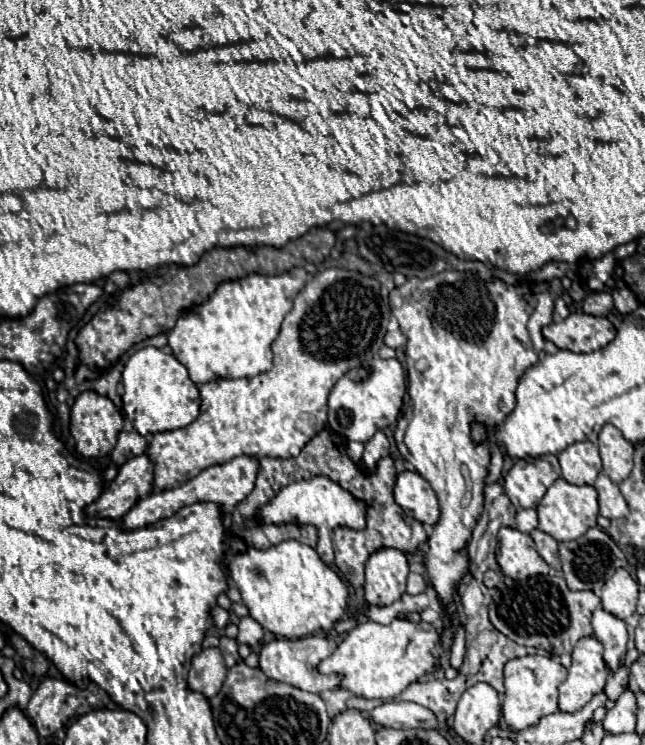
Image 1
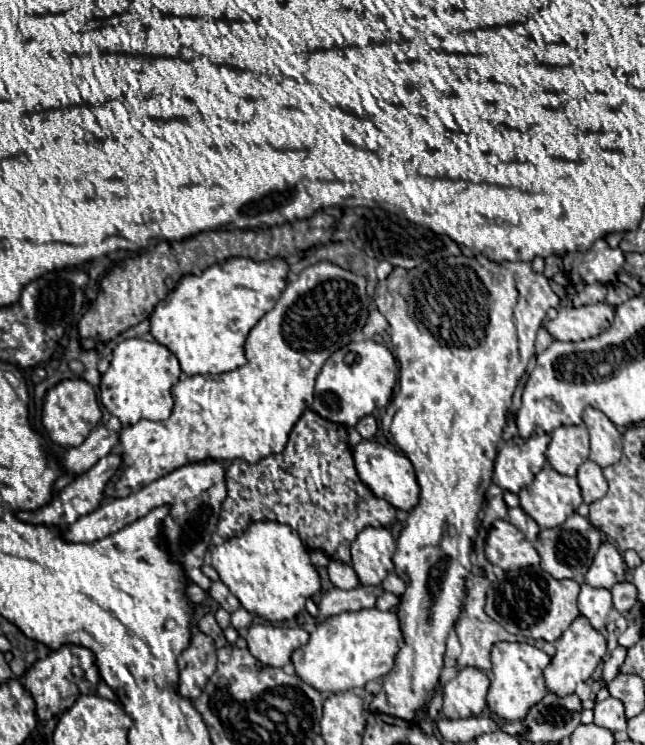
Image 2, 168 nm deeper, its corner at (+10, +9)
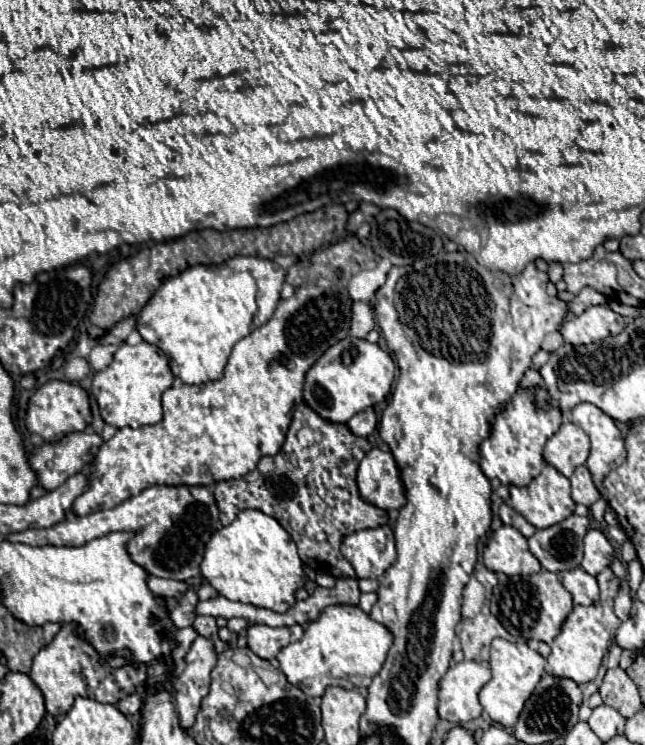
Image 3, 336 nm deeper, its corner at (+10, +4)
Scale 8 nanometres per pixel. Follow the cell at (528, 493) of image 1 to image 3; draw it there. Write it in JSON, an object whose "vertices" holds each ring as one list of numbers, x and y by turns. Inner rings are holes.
{"vertices":[[541,384,535,388,517,388,511,400,495,414,491,432,479,446,481,470,489,480,499,480,505,486,527,486,543,470,543,446,559,430,559,426,561,408]]}

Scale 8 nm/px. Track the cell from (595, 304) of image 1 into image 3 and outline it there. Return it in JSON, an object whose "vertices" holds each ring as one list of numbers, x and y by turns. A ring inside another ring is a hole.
{"vertices":[[583,288,571,302,569,302,569,310,579,316,581,312,585,312,589,306,595,306,595,304,607,304,607,298,603,294,599,294,597,290,593,288]]}

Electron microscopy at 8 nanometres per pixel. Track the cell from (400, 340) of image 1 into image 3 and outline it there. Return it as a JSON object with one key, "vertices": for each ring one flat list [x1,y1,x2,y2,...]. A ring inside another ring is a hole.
{"vertices":[[353,302,353,316,351,316,351,326,349,334,357,338,365,338,369,330,375,328,375,318,371,312,371,306,365,302]]}

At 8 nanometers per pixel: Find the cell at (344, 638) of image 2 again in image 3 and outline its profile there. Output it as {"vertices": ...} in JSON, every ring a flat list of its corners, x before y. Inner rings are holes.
{"vertices":[[329,606,321,610,315,622,309,622,299,642,281,648,277,654,279,670,289,684,301,688,307,696,321,696,327,686,351,688,351,684,359,686,361,678,375,676,385,662,391,642,393,634,383,624,371,620,359,606]]}

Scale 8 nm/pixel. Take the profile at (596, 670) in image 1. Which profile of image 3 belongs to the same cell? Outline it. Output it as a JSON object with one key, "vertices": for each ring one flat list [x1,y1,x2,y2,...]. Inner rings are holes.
{"vertices":[[605,568,605,572,599,572,597,576,601,596,597,604,593,606,575,606,571,614,565,618,557,638,551,644,551,654,547,656,547,666,545,672,551,676,561,676,561,678,571,678,577,684,589,682,597,676,597,670,601,666,601,660,607,652,607,646,611,642,611,634,621,626,621,620,617,620,613,612,613,600,619,592,621,580,613,574,611,568]]}

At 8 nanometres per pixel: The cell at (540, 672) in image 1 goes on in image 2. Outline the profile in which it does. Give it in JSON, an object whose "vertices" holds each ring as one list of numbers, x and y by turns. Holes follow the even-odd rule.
{"vertices":[[495,643,491,651,491,663,493,663,493,681,487,693,487,705,489,709,505,721,523,721,525,715,533,705,537,705,545,695,545,679,543,679,543,669,549,665,551,657,529,645,529,643]]}

